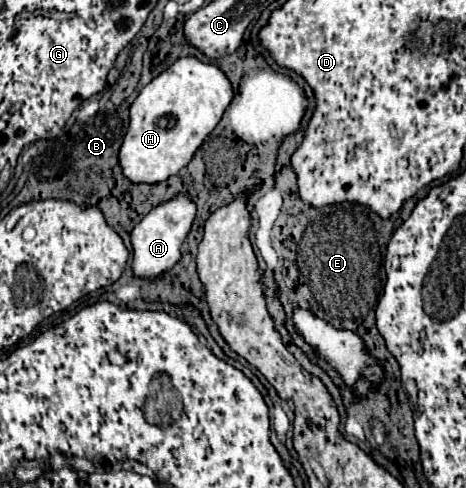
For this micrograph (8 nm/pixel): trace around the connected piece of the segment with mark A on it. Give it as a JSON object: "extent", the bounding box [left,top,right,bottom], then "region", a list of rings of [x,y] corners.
{"extent":[131,193,197,279],"region":[[[179,193],[171,197],[169,201],[153,207],[131,231],[131,243],[133,243],[133,273],[137,277],[149,277],[155,279],[167,269],[171,269],[181,259],[181,247],[183,241],[193,225],[197,213],[197,205],[187,195]]]}

